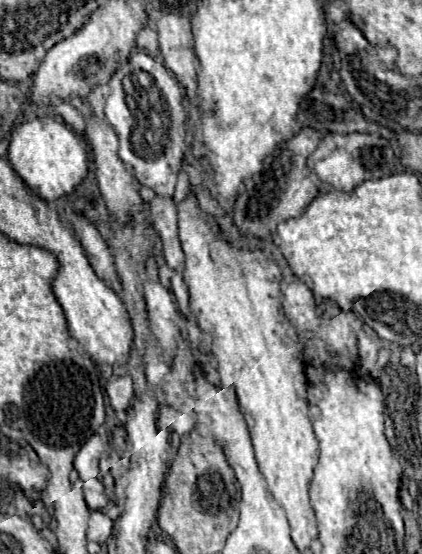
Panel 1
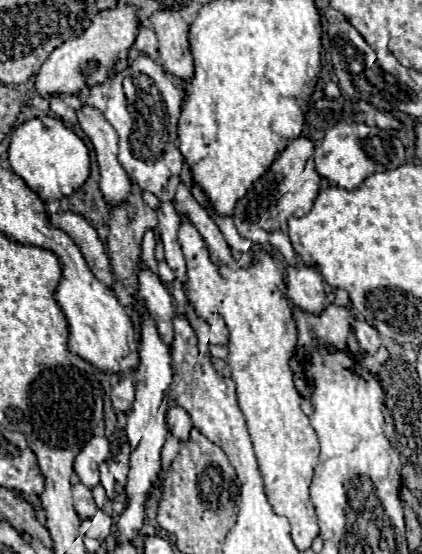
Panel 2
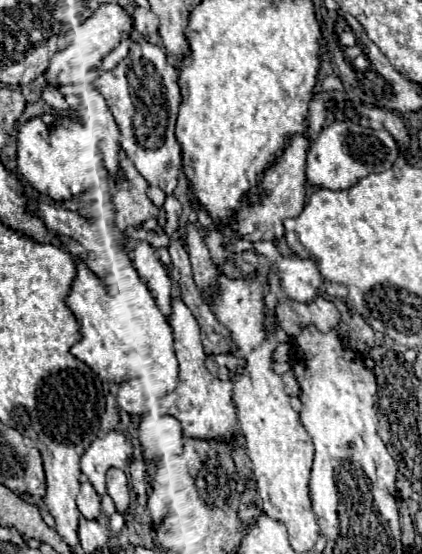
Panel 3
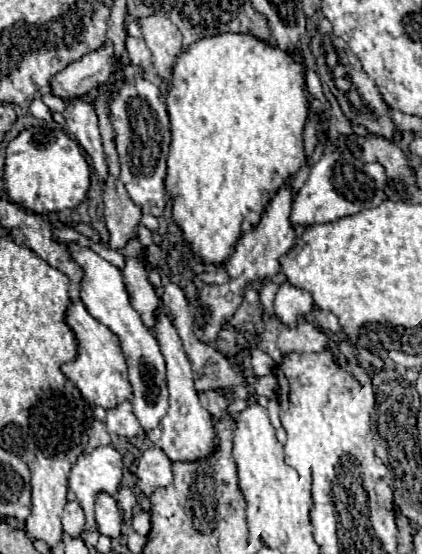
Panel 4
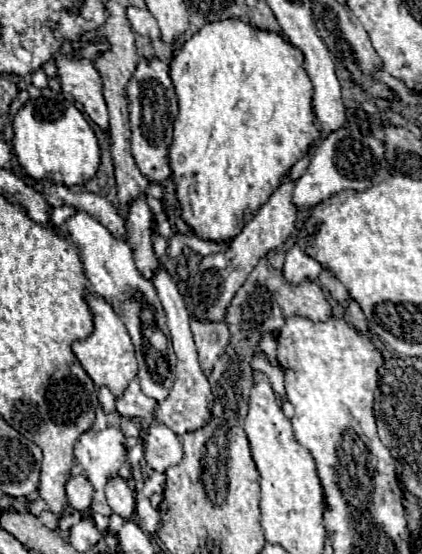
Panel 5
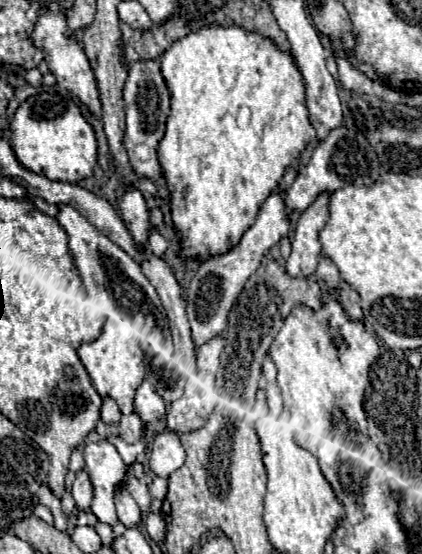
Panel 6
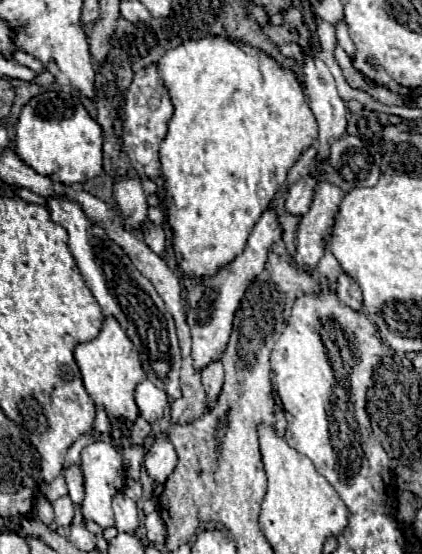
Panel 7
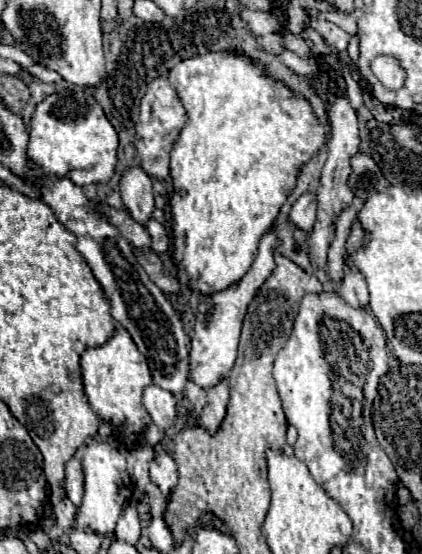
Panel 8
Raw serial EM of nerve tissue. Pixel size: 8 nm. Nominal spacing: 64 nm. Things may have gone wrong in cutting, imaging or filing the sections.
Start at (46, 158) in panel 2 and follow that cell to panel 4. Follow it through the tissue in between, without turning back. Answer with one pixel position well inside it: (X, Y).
(46, 173)

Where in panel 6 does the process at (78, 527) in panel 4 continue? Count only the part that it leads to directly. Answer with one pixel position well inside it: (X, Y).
(82, 490)

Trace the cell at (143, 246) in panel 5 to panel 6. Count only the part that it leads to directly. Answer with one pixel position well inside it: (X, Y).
(134, 210)

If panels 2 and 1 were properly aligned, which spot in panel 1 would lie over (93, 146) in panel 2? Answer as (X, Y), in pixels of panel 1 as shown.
(92, 143)

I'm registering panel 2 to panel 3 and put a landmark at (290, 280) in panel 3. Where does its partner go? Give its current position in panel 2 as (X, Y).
(296, 281)

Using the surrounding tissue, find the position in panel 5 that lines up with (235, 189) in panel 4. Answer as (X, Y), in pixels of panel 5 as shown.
(243, 162)

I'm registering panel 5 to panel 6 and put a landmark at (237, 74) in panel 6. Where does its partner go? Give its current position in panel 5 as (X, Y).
(240, 78)

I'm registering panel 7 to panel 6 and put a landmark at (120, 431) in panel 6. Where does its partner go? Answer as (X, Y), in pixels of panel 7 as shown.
(117, 429)

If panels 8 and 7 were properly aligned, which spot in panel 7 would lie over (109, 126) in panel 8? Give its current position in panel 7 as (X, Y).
(96, 123)

